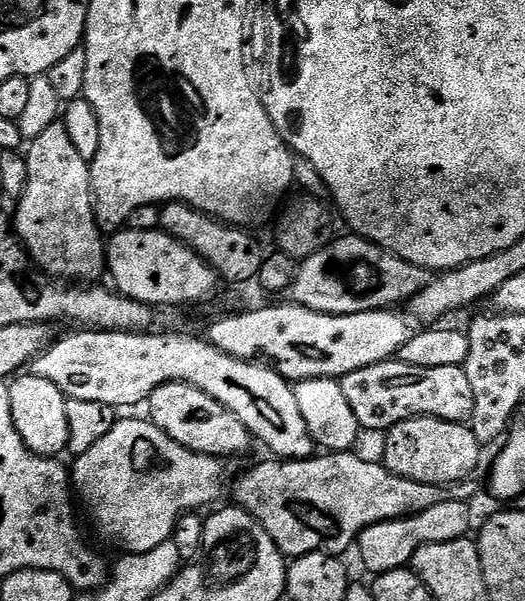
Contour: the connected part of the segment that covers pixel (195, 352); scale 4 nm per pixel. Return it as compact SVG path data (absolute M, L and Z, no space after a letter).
M81 329L76 332L78 335L69 335L66 339L58 338L44 351L39 358L33 360L31 364L32 374L43 377L47 381L54 383L64 395L71 399L79 401L99 401L108 407L116 407L124 409L124 407L133 407L136 403L144 404L148 400L149 395L157 387L162 387L168 383L186 383L195 389L199 389L203 393L207 393L215 401L219 401L219 405L223 405L231 413L235 413L235 417L239 417L239 421L243 421L243 425L249 430L250 436L254 440L257 439L269 451L274 451L278 460L287 459L308 459L314 454L315 444L313 437L307 429L307 421L303 421L303 413L299 413L299 401L295 401L295 393L291 386L290 380L284 379L279 372L273 370L272 367L261 361L250 361L248 359L236 359L218 350L217 347L202 339L195 339L185 335L186 333L170 333L168 335L138 335L136 331L98 331L96 329Z

